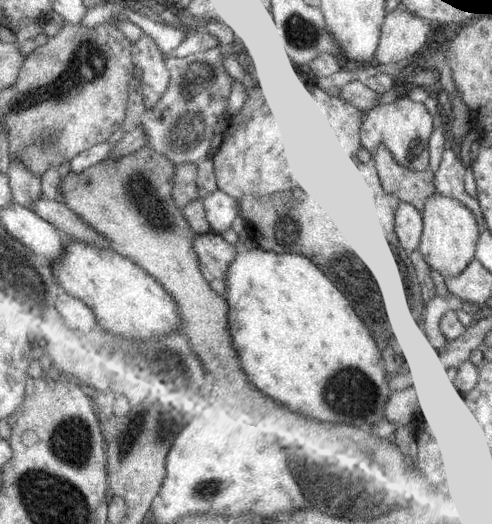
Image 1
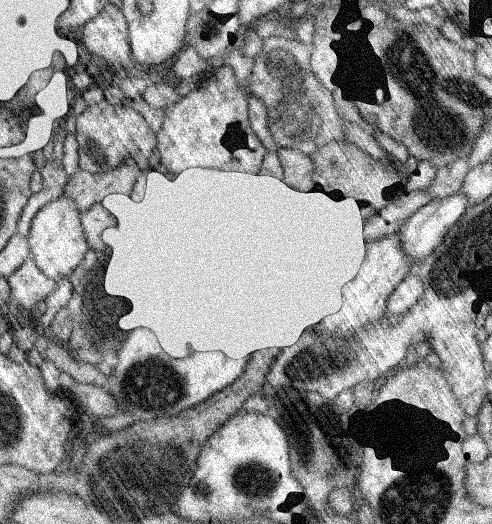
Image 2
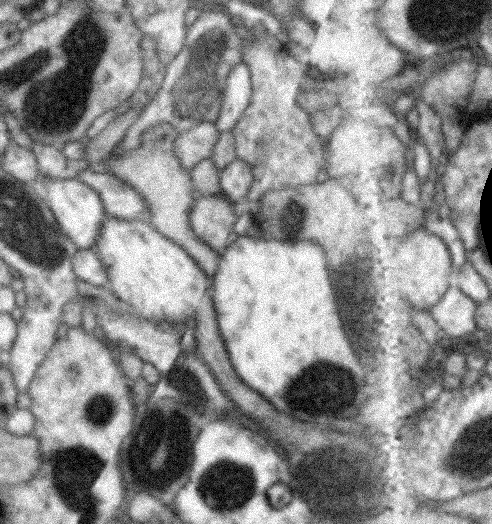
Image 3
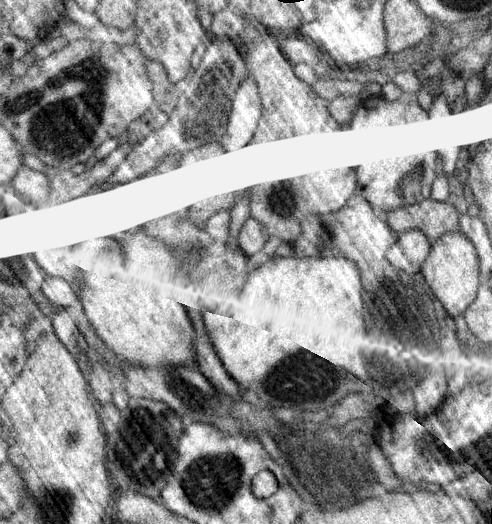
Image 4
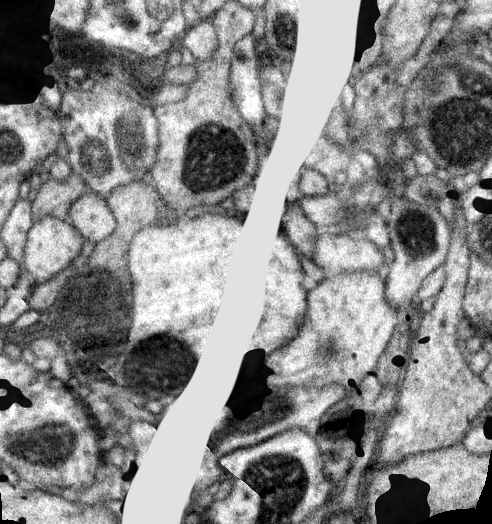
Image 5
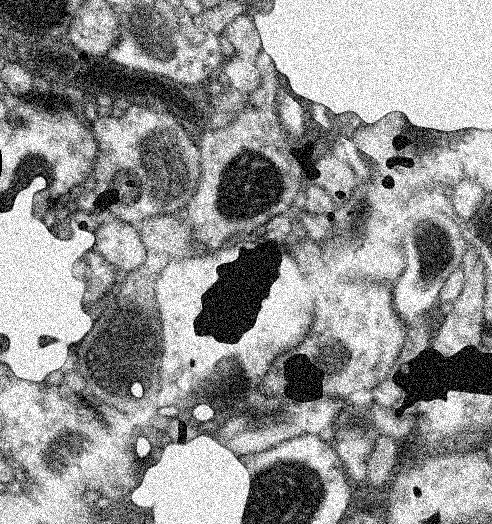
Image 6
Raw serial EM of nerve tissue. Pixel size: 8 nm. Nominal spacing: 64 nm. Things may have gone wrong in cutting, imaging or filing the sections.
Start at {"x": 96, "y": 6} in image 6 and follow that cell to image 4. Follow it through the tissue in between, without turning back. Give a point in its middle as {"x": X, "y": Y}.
{"x": 404, "y": 25}

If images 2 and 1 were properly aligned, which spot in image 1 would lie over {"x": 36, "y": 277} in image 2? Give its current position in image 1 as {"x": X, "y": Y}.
{"x": 466, "y": 278}

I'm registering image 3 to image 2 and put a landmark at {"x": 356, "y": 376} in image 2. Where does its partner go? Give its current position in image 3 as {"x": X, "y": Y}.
{"x": 142, "y": 351}

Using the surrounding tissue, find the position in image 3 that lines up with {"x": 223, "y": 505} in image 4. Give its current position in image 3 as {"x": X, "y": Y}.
{"x": 235, "y": 514}

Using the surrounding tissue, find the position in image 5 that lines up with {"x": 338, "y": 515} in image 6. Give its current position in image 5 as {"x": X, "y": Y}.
{"x": 320, "y": 508}

